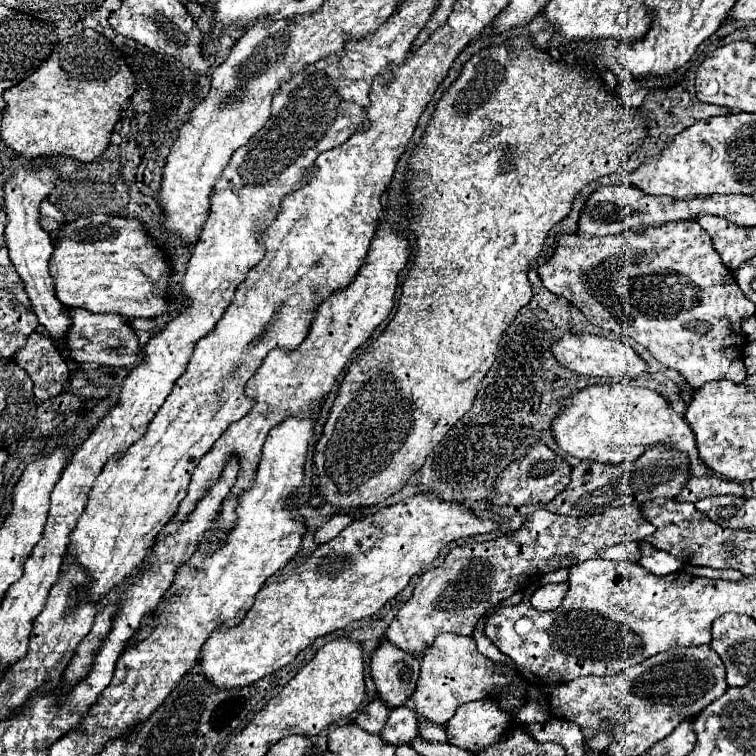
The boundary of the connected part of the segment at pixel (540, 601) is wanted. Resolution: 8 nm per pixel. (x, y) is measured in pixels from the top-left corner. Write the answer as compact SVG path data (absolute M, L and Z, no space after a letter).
M567 583L565 585L543 585L531 595L531 605L537 611L553 611L559 607L559 601L563 601L563 595L567 593Z

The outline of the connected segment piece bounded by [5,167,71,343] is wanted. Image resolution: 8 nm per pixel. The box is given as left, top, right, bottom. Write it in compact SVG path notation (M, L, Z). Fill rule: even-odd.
M19 167L13 177L5 183L5 213L7 213L7 227L5 227L5 239L9 257L19 273L19 277L25 283L25 291L31 299L31 307L39 319L39 323L49 331L49 335L61 343L63 335L67 333L67 327L71 325L71 319L67 319L65 307L55 299L53 289L53 277L49 275L49 259L53 255L53 239L47 231L39 225L39 203L51 193L55 179L59 173L51 167L41 169L27 169Z

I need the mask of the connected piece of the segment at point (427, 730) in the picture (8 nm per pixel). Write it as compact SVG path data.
M425 717L417 719L419 721L419 737L423 741L439 741L439 743L449 743L447 741L447 725L437 725L437 723L429 723Z

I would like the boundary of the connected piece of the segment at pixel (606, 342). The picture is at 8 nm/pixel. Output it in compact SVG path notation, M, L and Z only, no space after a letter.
M567 333L563 335L561 341L557 341L553 345L553 353L557 357L557 361L575 371L575 373L581 373L581 375L591 375L591 377L605 377L605 379L637 379L641 377L649 363L639 357L639 353L633 351L633 347L621 343L619 339L611 341L611 339L605 339L605 337L597 337L597 335L573 335L573 333Z

